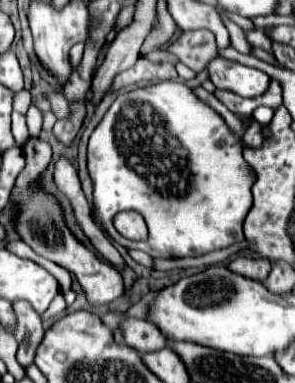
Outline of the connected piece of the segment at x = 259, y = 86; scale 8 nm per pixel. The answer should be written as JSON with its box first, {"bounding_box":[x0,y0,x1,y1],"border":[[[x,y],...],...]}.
{"bounding_box":[208,56,270,98],"border":[[[216,56],[208,64],[208,74],[216,88],[234,92],[242,98],[260,96],[270,84],[270,78],[262,70],[238,64],[234,60],[226,60],[222,56]]]}

